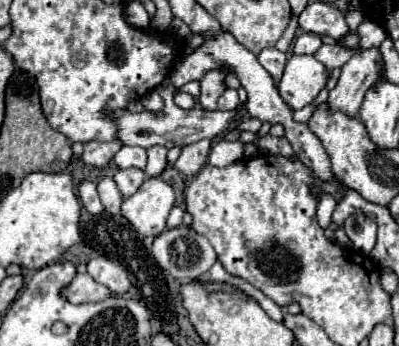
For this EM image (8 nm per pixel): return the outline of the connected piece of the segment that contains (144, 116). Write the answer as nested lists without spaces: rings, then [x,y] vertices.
[[[166,78],[158,88],[158,94],[162,96],[164,100],[164,108],[162,112],[158,114],[152,114],[152,112],[142,112],[142,114],[132,114],[128,110],[118,110],[114,112],[114,118],[116,118],[116,124],[120,128],[118,132],[118,138],[128,144],[128,146],[142,146],[142,148],[150,148],[154,144],[160,144],[160,146],[166,146],[166,148],[172,148],[174,144],[176,146],[186,146],[186,144],[192,144],[192,142],[198,142],[202,138],[216,138],[218,134],[222,134],[228,124],[232,122],[234,114],[236,112],[228,112],[228,110],[204,110],[204,108],[190,108],[190,110],[182,110],[174,104],[172,96],[170,96],[170,78]]]

